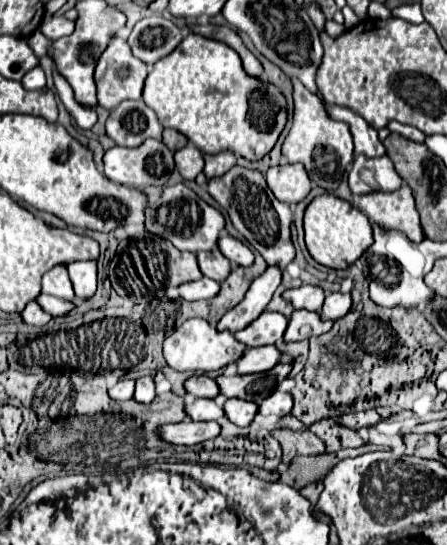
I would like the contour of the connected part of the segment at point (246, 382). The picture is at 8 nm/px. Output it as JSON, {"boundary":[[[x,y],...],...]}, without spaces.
{"boundary":[[[279,362],[275,370],[263,372],[263,374],[247,374],[247,376],[217,376],[215,382],[219,386],[219,394],[225,398],[241,398],[241,400],[251,400],[255,404],[261,404],[263,398],[267,398],[279,380],[287,378],[291,372],[291,364]]]}

